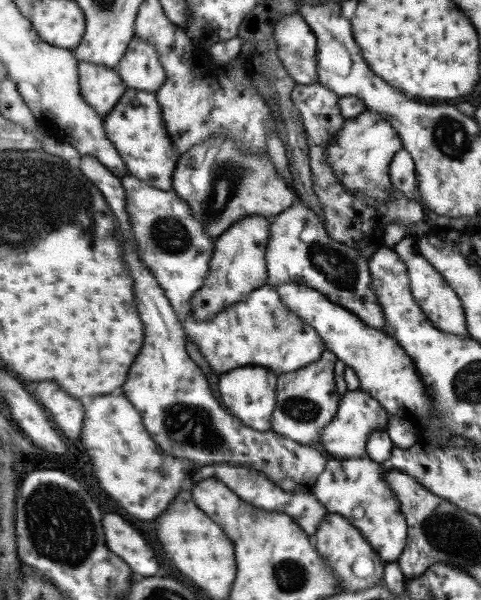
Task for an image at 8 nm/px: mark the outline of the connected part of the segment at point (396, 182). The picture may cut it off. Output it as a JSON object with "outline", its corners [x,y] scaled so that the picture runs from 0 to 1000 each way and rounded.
{"outline":[[[823,252],[809,270],[813,313],[830,317],[844,330],[873,340],[875,327],[865,313],[865,295],[857,262],[848,252]]]}

